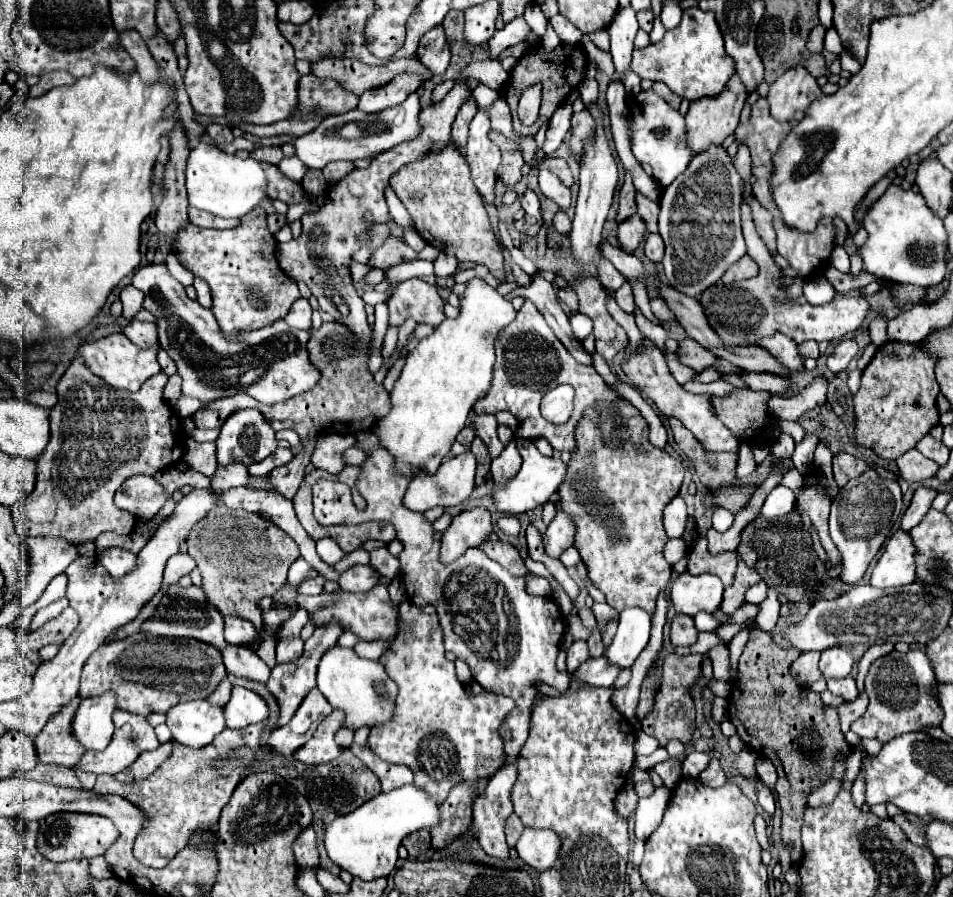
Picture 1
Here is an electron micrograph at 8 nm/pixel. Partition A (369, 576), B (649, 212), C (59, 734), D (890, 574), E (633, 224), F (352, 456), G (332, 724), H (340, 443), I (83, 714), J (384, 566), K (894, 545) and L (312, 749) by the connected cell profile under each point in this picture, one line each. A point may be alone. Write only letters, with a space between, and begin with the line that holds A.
A
B
C
D K
E
F
G L
H
I
J

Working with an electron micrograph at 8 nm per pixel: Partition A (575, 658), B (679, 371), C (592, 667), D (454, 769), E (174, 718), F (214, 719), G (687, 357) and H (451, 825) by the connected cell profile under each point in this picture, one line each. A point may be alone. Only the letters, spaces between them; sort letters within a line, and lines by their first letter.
A
B
C
D
E F
G
H

